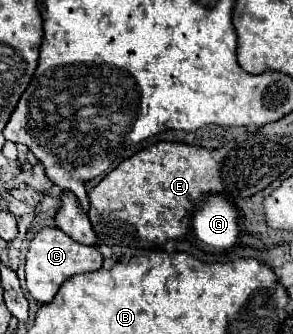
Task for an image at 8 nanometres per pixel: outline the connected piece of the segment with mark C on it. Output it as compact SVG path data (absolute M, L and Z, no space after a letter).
M55 226L41 228L33 236L33 240L29 244L29 252L27 252L27 264L25 264L27 290L37 302L45 304L45 302L51 302L55 298L55 294L59 292L59 288L65 280L69 280L71 276L77 276L77 274L97 272L101 266L103 266L103 256L95 246L79 244Z

